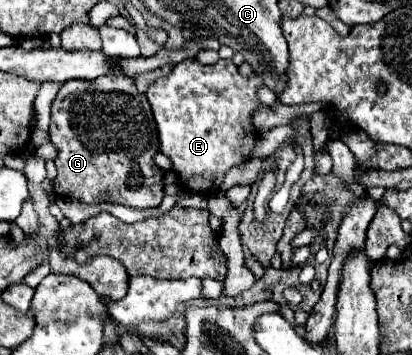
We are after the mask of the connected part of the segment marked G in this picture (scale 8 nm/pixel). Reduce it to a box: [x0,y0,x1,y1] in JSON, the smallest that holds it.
[49,76,163,208]

